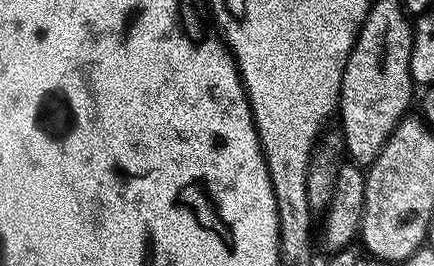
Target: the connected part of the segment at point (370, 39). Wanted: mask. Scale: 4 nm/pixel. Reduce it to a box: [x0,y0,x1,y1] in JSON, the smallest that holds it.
[338,18,414,164]

